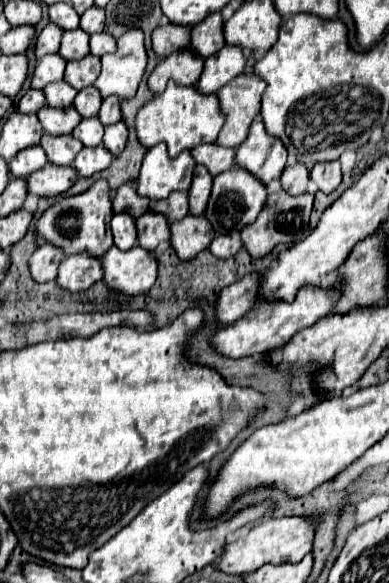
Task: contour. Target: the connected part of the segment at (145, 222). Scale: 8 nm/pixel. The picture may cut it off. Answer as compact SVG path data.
M143 214L137 218L137 244L149 252L155 252L161 242L169 240L169 222L161 214Z

